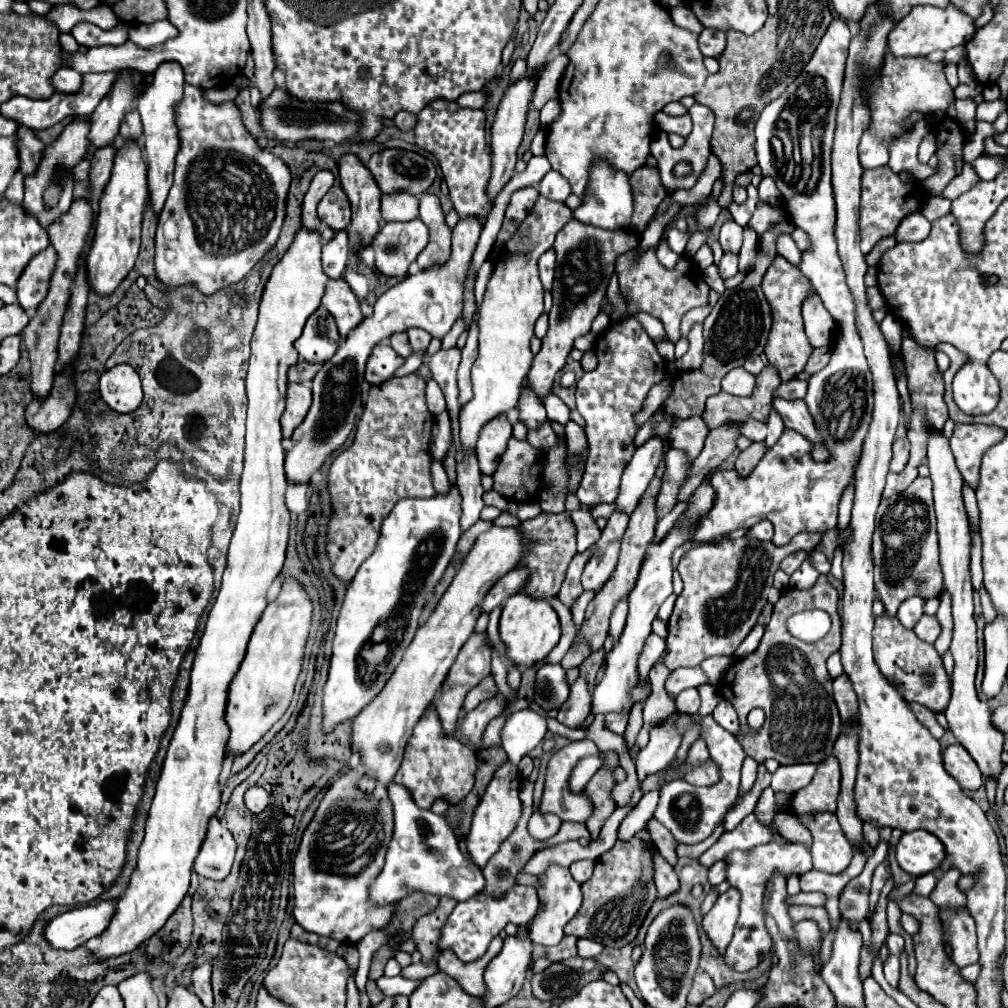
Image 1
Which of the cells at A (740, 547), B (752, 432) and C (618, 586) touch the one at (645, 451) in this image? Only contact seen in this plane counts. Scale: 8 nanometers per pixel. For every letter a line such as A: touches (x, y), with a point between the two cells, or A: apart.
A: apart
B: apart
C: touches (647, 486)

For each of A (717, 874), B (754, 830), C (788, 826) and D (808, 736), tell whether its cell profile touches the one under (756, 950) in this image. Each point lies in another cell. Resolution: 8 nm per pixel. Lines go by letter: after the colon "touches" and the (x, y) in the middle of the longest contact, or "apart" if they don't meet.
A: touches (725, 869)
B: touches (746, 849)
C: touches (800, 842)
D: apart

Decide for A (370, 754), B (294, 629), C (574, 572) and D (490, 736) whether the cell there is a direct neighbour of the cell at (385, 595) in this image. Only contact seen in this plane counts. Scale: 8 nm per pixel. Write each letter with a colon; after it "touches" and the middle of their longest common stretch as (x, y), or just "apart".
A: touches (391, 675)
B: apart
C: apart
D: apart

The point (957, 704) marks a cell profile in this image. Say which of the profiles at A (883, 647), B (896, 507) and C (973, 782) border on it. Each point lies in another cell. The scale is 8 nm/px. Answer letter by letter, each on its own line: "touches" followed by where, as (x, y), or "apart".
A: touches (950, 694)
B: touches (936, 532)
C: touches (971, 758)

